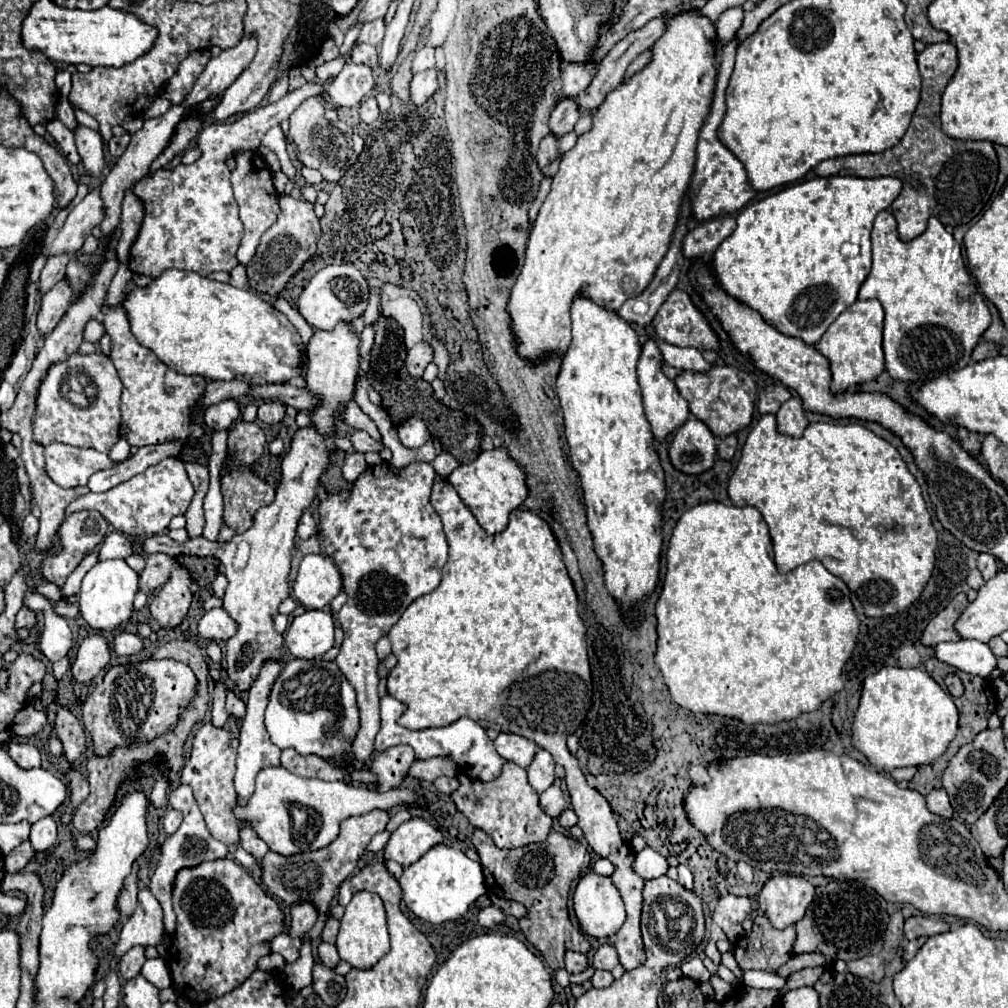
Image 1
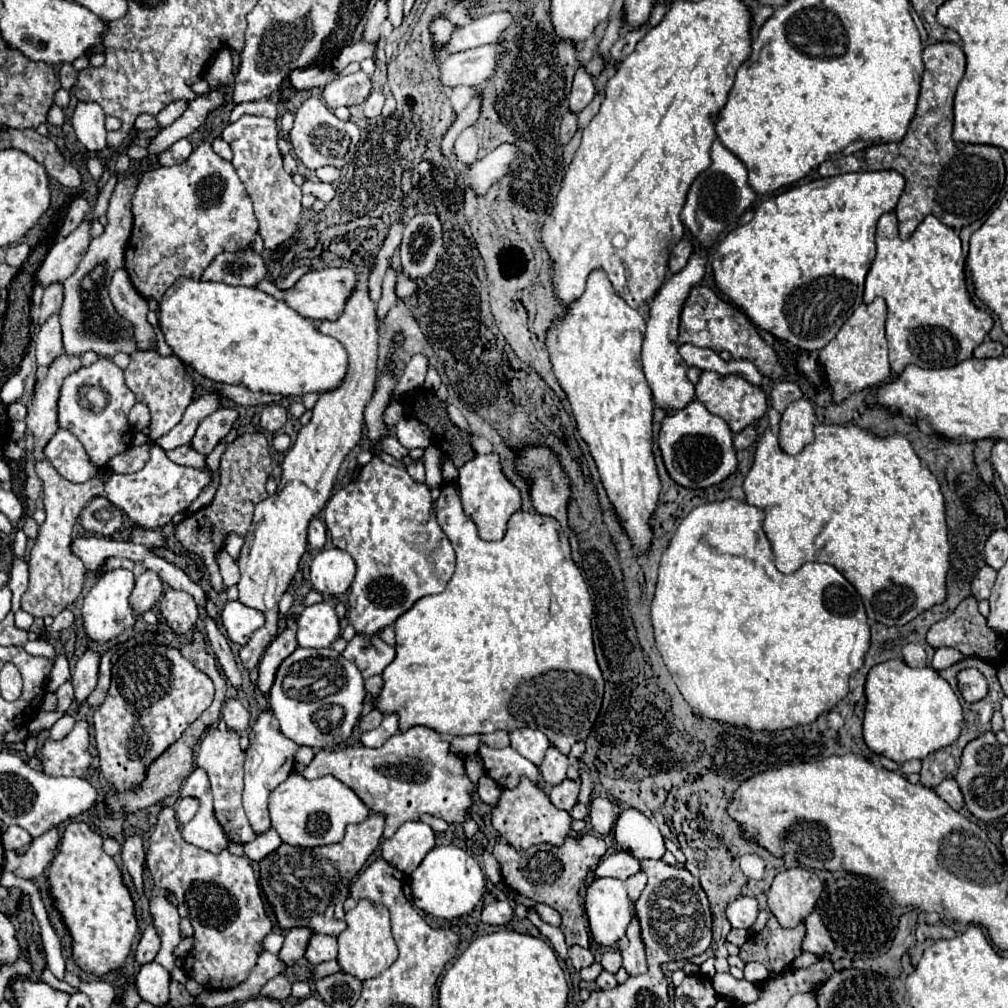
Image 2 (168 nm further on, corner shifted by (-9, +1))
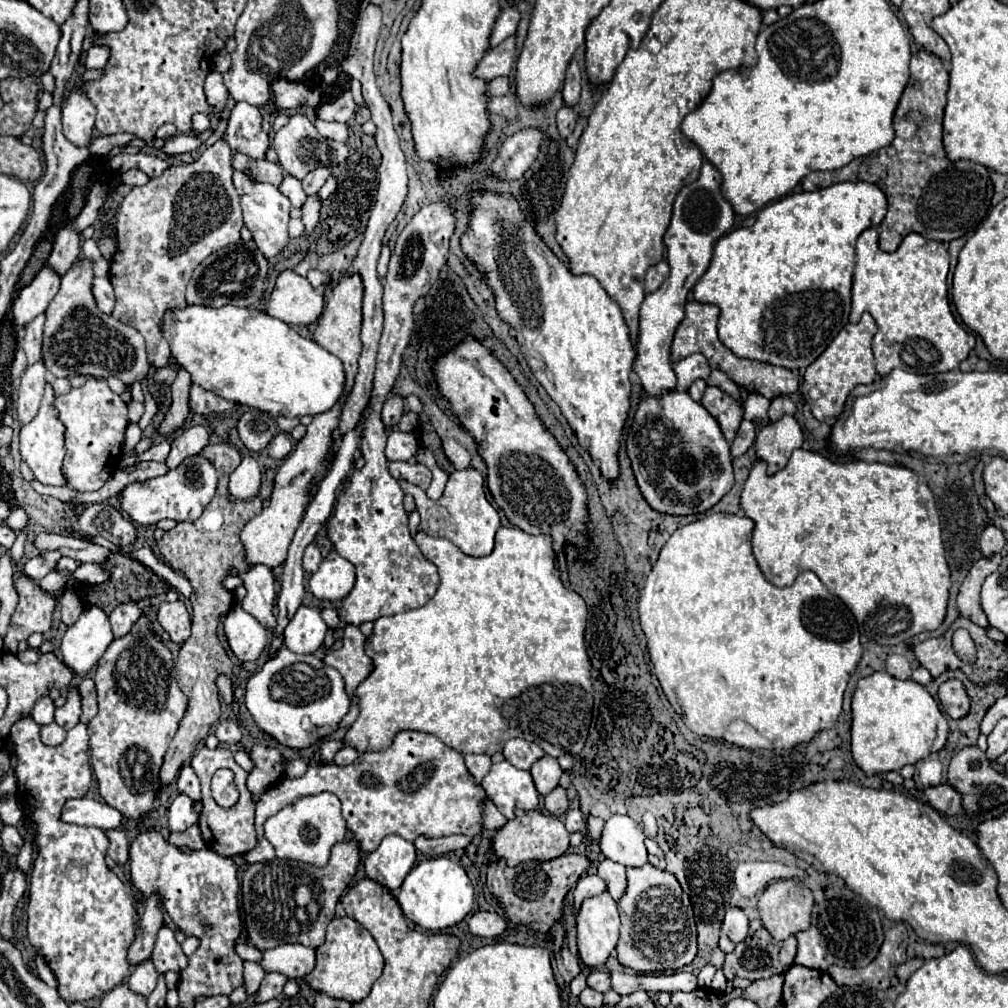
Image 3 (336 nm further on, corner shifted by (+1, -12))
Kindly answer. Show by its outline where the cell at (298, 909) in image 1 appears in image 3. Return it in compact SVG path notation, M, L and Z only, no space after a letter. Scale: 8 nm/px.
M267 973L261 981L261 987L257 991L257 1003L265 1003L269 999L275 999L283 993L283 985L287 983L287 977L281 973Z

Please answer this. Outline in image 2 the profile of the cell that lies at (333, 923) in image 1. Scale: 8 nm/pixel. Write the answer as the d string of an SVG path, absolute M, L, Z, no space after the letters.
M371 814L361 824L347 826L345 838L337 844L317 848L281 844L259 862L259 884L275 912L281 930L303 926L317 934L339 936L347 928L343 902L349 896L349 884L379 846L383 824L385 818L381 814Z

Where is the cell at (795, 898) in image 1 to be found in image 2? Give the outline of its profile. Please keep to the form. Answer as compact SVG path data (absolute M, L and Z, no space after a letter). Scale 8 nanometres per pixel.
M789 868L779 872L767 892L767 904L783 928L795 928L815 908L823 882L811 868Z

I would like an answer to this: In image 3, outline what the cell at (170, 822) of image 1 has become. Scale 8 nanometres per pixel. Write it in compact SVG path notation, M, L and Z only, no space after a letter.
M187 795L175 797L175 801L171 803L171 807L167 811L167 817L169 817L171 833L183 833L199 821L199 815L193 809L193 801Z

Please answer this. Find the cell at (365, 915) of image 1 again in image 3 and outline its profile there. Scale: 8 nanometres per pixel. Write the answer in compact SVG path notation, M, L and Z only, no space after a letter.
M341 917L329 923L327 941L321 947L317 947L317 965L305 977L305 983L313 991L321 991L329 997L359 1003L369 995L373 983L381 977L381 971L383 971L383 955L373 935L355 919Z

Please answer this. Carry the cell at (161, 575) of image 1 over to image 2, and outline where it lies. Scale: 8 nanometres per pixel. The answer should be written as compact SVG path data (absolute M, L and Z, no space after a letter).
M145 570L143 574L139 574L135 578L135 590L131 592L131 608L139 616L139 614L151 610L155 606L155 602L161 598L161 594L163 594L163 582L161 582L159 574Z

